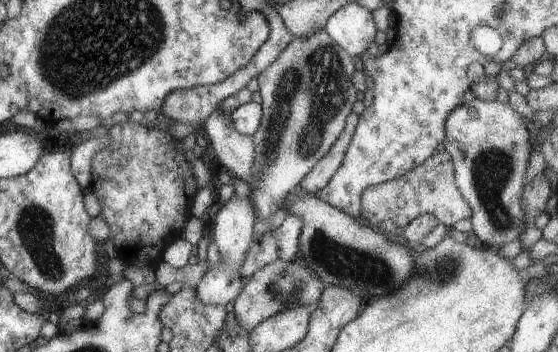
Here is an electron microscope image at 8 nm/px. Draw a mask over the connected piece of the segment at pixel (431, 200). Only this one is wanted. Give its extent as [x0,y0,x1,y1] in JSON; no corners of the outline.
[361,151,470,236]

